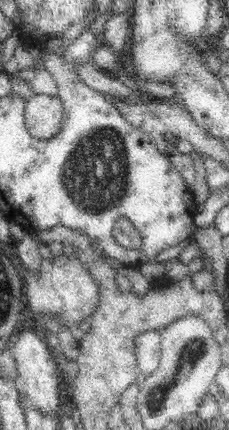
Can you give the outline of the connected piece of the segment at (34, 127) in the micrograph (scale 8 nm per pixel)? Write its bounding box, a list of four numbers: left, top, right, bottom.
[25,94,64,139]

